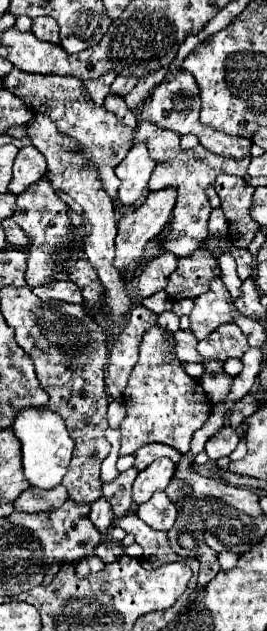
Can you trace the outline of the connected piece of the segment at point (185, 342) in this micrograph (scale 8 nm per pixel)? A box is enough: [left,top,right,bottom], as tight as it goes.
[174,330,200,362]

